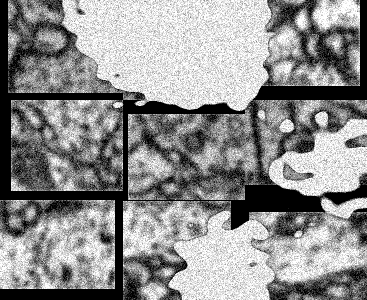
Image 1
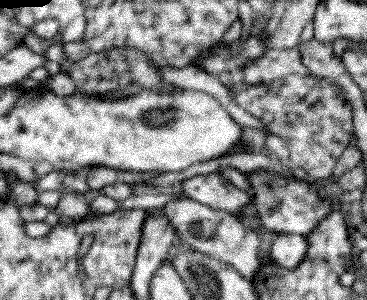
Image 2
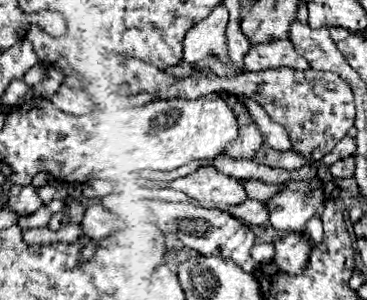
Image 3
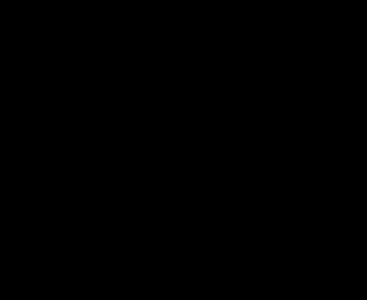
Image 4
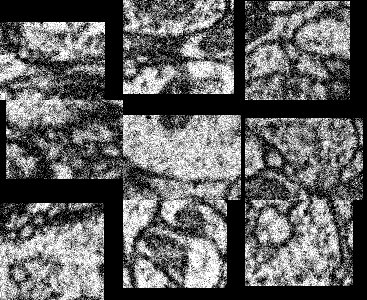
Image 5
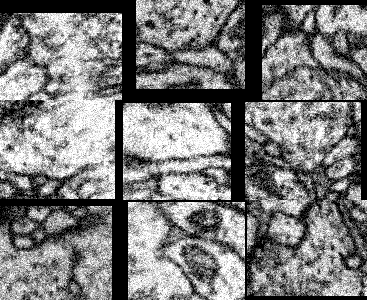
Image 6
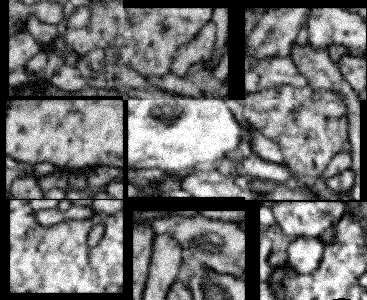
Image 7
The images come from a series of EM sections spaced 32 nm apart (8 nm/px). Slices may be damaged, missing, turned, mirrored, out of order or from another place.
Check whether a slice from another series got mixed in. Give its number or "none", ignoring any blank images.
none

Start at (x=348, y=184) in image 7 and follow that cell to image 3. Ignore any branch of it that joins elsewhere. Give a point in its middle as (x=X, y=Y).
(x=345, y=168)

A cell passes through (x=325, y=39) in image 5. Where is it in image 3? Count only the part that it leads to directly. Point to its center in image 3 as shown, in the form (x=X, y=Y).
(x=328, y=6)

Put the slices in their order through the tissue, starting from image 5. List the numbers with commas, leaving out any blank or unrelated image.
5, 1, 6, 2, 7, 3

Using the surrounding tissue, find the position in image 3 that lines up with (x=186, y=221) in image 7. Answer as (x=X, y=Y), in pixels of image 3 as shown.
(x=171, y=206)

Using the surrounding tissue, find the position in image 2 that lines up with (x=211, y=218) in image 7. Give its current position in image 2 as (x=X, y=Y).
(x=203, y=203)

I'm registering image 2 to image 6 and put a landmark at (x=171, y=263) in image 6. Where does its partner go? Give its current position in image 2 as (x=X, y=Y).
(x=171, y=271)

